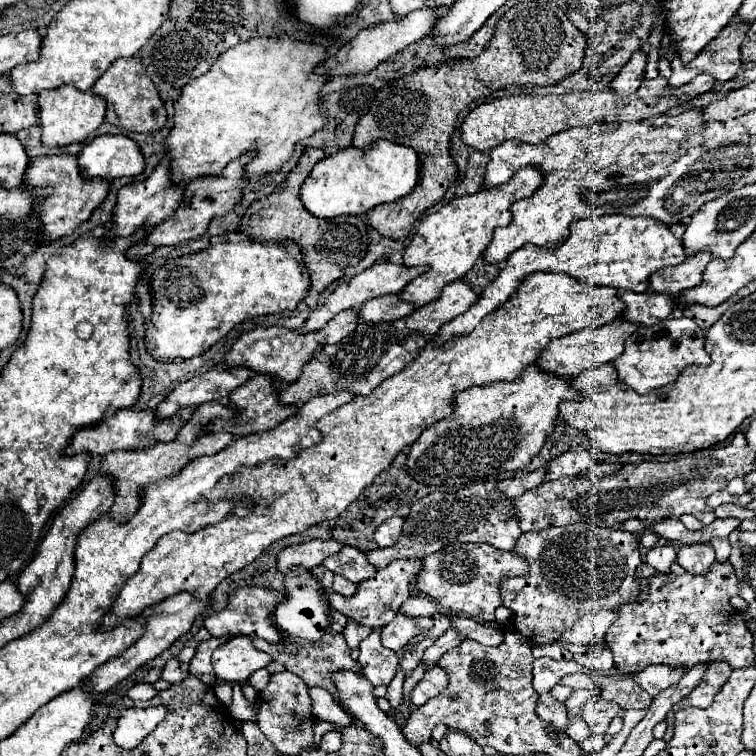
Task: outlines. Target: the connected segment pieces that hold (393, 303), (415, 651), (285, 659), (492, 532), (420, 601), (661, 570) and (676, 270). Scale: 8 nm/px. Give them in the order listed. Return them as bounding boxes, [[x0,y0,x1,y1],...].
[[360,294,416,322],[402,639,434,674],[250,582,362,698],[366,482,522,568],[400,596,438,618],[646,544,676,574],[650,254,710,294]]

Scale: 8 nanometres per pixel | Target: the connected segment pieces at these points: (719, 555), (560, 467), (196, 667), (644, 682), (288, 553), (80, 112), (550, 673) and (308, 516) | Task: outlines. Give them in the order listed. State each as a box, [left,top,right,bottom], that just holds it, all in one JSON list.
[[710,537,732,562],[546,446,622,480],[190,638,228,684],[593,664,686,696],[276,540,344,576],[38,86,106,146],[534,658,587,694],[102,272,624,630]]

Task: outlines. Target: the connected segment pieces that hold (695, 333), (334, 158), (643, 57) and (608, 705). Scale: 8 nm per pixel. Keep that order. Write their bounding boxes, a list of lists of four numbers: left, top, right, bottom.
[[614,316,710,394],[300,140,420,218],[612,50,648,96],[584,698,626,734]]

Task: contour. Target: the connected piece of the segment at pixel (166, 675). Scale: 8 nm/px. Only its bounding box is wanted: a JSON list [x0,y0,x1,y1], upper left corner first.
[162,658,188,684]

